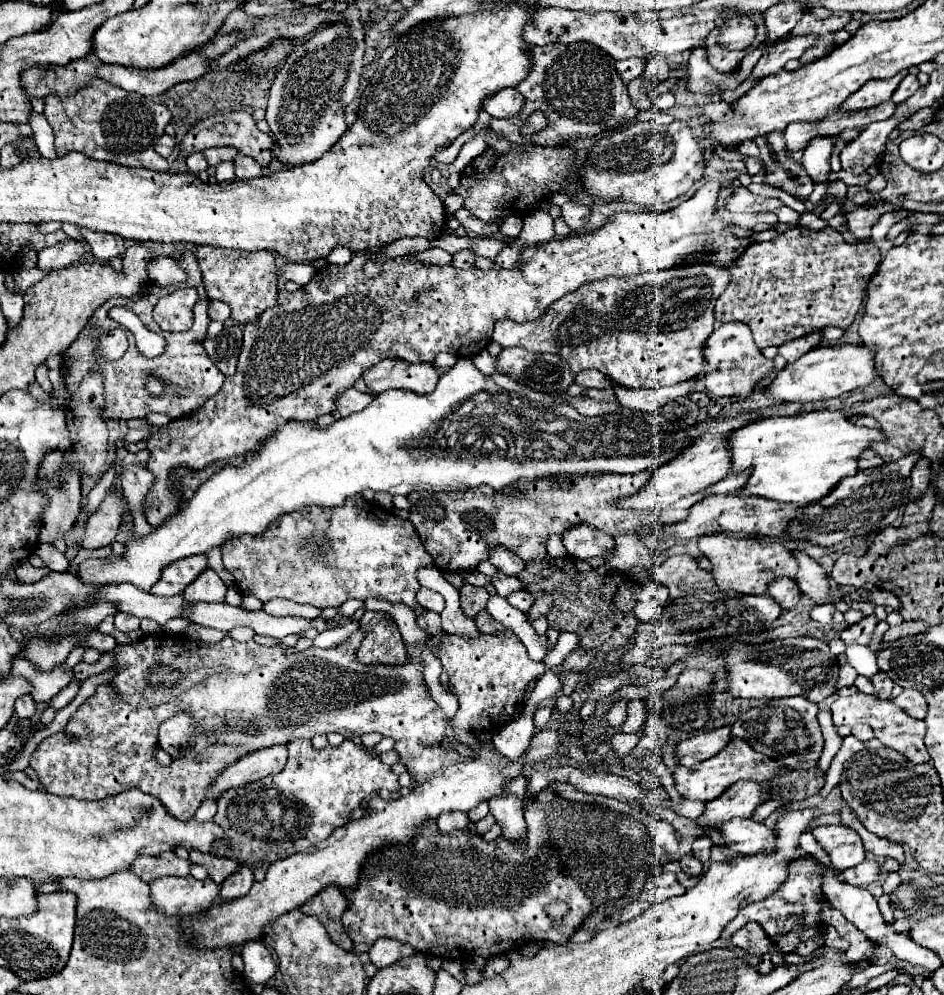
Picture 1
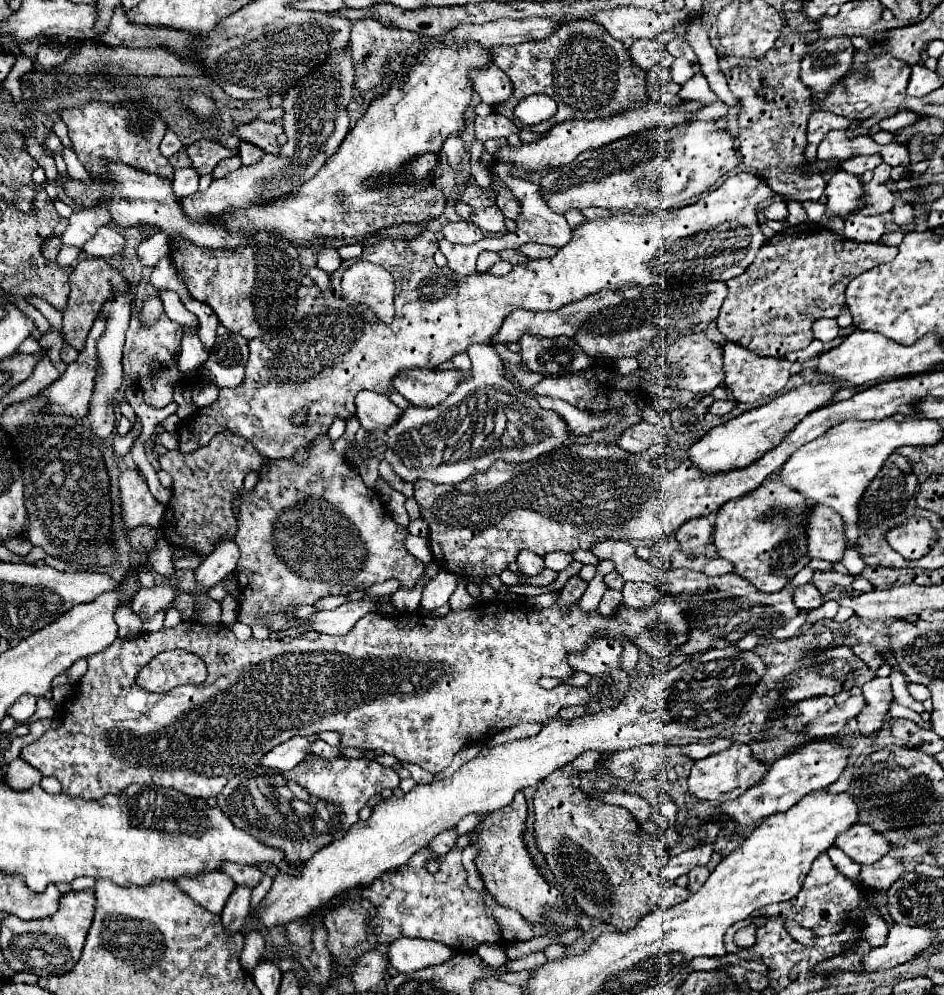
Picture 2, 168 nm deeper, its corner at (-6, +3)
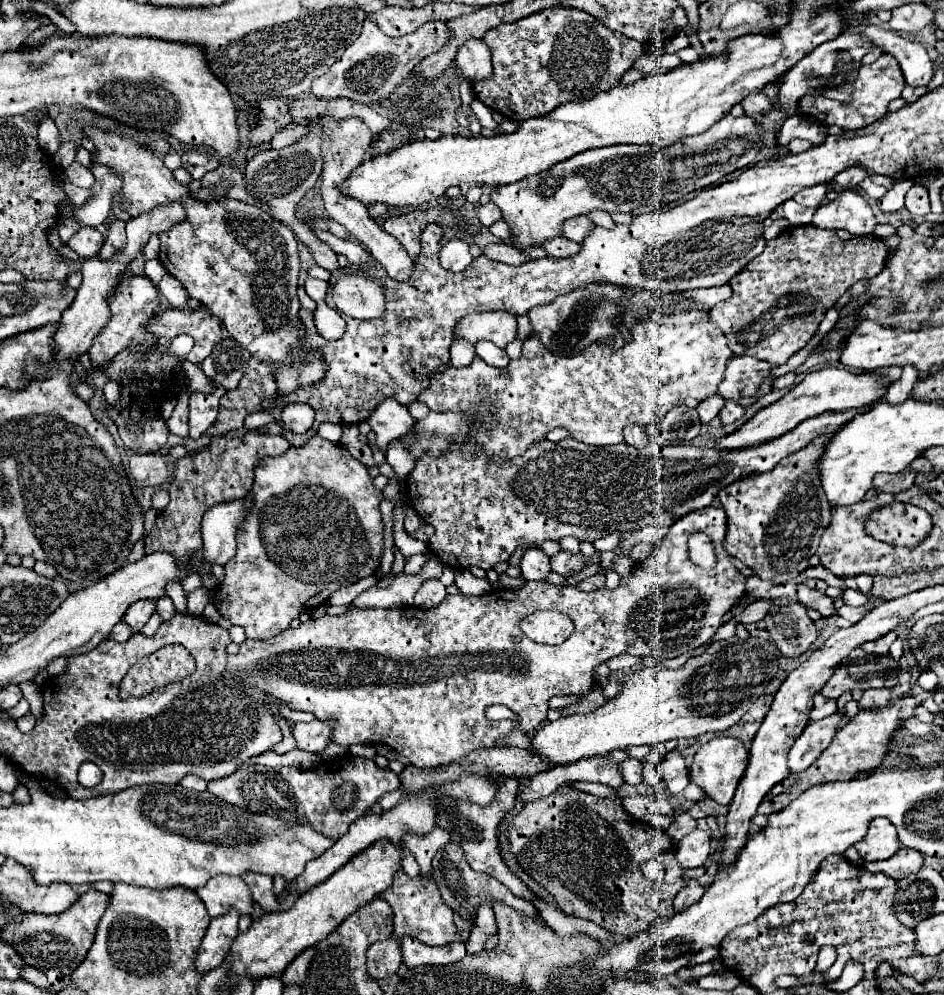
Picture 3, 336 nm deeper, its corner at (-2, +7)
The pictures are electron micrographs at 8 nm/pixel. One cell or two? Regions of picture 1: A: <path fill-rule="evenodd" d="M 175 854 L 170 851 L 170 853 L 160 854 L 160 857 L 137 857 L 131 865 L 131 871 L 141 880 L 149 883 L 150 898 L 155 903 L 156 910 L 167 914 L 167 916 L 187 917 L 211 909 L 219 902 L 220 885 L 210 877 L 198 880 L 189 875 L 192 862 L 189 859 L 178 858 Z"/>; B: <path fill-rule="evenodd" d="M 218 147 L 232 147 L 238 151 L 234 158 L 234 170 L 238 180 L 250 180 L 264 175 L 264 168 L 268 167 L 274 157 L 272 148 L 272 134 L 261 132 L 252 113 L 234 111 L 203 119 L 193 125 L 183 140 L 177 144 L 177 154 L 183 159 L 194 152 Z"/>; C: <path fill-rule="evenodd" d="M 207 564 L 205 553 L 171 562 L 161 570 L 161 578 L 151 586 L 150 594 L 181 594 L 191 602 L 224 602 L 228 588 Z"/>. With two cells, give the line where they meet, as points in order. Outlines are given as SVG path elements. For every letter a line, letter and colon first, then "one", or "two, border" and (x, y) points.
A: two, border (188, 875), (164, 875), (149, 883)
B: two, border (238, 153), (240, 152), (252, 157), (264, 167)
C: two, border (207, 568), (186, 587), (182, 592), (183, 594)

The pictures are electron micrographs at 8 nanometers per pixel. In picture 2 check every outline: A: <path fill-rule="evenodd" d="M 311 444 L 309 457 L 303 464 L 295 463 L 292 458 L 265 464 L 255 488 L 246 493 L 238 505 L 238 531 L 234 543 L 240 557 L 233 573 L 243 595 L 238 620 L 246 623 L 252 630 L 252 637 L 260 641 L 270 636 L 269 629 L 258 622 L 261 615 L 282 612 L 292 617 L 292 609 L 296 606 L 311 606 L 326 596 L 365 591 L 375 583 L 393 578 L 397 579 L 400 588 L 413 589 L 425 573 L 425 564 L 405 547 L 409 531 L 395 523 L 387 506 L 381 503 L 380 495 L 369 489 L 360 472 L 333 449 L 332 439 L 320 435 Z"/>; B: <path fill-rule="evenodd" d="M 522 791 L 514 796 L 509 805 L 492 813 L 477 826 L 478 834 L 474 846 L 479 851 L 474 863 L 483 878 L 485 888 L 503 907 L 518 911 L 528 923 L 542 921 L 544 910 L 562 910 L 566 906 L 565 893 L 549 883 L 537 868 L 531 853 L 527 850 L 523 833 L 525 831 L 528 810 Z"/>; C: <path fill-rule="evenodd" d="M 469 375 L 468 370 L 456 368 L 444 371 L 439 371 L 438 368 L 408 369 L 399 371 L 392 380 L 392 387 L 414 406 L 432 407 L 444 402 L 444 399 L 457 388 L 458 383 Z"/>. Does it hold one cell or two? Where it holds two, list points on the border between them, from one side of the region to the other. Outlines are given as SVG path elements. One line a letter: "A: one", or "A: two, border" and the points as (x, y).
A: one
B: one
C: one

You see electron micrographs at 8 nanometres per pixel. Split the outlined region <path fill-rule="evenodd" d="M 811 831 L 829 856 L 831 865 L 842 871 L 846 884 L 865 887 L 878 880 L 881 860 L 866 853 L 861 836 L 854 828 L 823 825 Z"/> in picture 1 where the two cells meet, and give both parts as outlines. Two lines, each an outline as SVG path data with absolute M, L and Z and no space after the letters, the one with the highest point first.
M845 825L817 826L812 830L813 837L817 839L829 856L831 865L837 870L847 870L866 859L867 853L861 836L854 828Z
M867 855L863 862L852 866L847 870L842 870L846 884L865 887L879 878L881 860Z

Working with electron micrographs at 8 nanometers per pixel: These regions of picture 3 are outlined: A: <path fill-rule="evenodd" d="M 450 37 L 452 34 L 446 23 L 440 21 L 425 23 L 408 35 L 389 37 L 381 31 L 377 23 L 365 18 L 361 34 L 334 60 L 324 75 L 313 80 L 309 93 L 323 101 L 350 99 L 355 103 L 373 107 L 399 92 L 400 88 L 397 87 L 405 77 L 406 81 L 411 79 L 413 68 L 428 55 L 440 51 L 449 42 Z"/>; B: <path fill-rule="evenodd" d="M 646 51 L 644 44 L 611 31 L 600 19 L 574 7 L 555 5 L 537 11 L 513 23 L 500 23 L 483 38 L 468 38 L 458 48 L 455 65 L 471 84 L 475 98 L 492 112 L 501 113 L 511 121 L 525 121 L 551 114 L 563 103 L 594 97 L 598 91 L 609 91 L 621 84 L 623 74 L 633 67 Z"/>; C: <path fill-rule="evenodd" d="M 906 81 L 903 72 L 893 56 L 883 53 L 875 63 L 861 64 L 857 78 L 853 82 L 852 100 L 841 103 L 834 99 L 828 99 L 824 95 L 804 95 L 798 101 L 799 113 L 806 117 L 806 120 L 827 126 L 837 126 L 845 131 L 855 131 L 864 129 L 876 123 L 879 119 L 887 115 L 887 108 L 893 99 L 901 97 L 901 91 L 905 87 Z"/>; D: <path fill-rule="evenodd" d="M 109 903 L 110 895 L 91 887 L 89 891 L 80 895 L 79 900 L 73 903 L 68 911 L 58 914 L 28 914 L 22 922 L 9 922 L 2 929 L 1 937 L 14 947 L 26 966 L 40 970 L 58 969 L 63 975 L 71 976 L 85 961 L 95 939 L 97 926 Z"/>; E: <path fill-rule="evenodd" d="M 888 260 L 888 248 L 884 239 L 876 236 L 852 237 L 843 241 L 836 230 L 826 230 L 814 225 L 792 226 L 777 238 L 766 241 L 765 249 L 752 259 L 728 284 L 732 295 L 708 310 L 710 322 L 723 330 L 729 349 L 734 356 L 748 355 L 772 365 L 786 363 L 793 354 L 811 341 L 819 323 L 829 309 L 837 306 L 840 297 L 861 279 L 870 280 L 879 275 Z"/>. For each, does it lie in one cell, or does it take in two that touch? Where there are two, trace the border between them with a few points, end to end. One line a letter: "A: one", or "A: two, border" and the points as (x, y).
A: one
B: two, border (482, 38), (490, 51), (492, 70), (487, 79), (474, 81), (471, 84)
C: one
D: one
E: one

